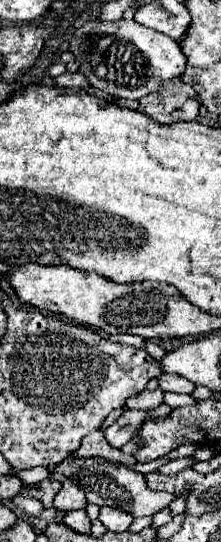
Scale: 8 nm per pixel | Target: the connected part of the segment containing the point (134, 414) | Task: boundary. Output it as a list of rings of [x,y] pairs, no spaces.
[[[126,409],[120,419],[116,419],[110,427],[104,429],[104,437],[106,441],[120,449],[122,445],[126,445],[132,435],[142,427],[142,423],[146,421],[146,417],[152,413],[152,409]]]

